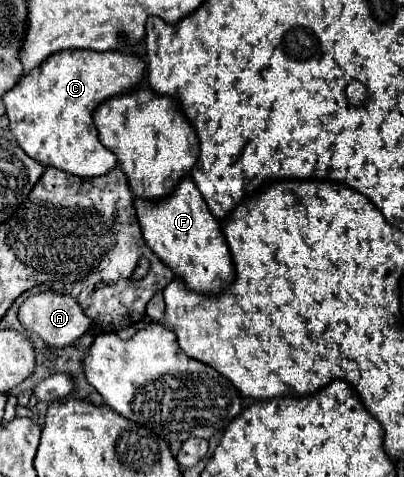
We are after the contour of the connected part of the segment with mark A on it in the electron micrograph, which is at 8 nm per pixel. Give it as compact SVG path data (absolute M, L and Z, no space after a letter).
M53 291L37 293L29 299L25 299L23 305L19 307L19 321L25 325L25 329L39 333L39 337L49 347L59 347L59 349L75 343L93 325L91 319L83 313L83 309L79 307L79 303L73 297L59 295L59 293L53 293Z

